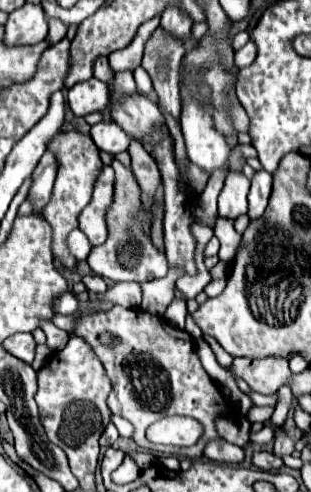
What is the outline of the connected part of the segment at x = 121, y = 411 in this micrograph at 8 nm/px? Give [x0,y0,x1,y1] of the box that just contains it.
[71,305,235,459]

